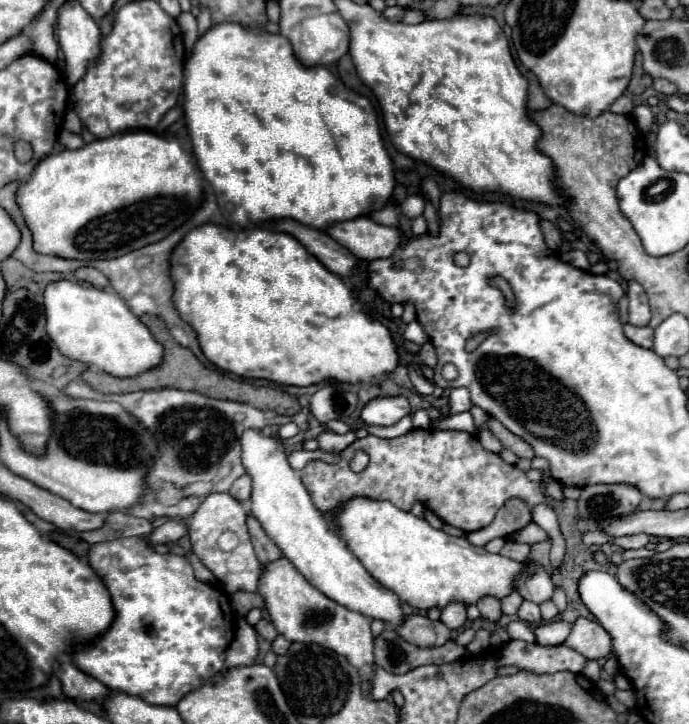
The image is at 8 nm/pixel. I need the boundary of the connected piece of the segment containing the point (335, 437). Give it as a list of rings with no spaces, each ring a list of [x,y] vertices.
[[[325,430],[317,436],[317,442],[319,442],[319,448],[325,450],[325,452],[341,452],[345,450],[353,440],[355,440],[355,432],[347,432],[347,434],[335,434],[331,430]]]

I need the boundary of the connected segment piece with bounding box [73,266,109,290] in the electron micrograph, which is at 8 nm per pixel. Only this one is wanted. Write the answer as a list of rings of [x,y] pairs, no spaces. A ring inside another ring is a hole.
[[[79,268],[79,270],[75,270],[73,272],[73,276],[77,278],[77,280],[81,280],[81,282],[89,282],[89,284],[93,284],[95,288],[101,288],[101,290],[107,290],[109,288],[109,280],[105,280],[105,276],[101,274],[101,272],[97,272],[95,268]]]

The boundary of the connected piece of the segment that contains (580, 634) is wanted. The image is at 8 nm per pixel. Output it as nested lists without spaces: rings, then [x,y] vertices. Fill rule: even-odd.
[[[577,618],[569,638],[563,644],[583,654],[589,660],[611,656],[611,636],[605,632],[605,628],[599,622],[587,618]]]

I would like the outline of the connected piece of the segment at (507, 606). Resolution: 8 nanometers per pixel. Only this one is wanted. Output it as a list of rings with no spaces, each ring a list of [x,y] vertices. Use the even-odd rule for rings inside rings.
[[[511,592],[505,600],[501,600],[501,606],[503,606],[503,614],[509,614],[509,616],[515,616],[519,606],[523,604],[523,598],[519,592]]]

